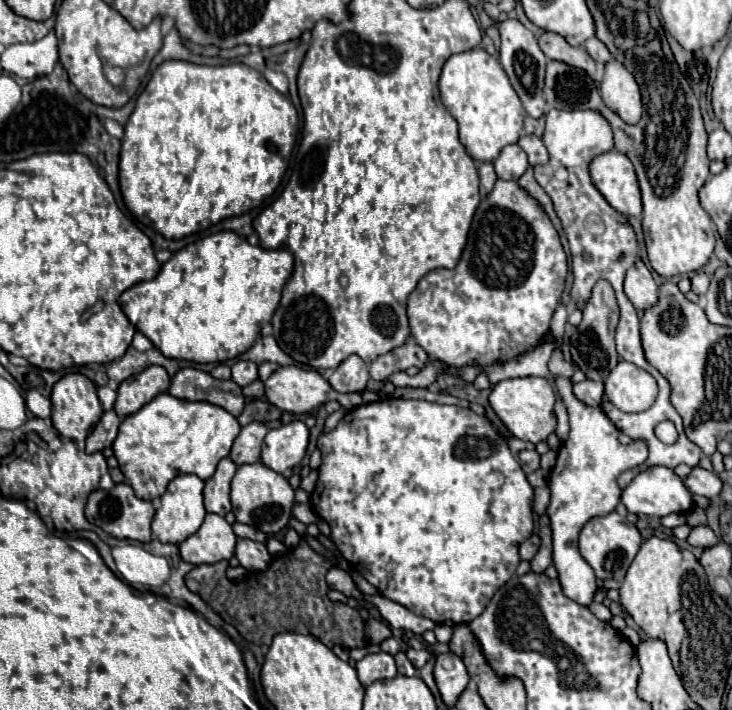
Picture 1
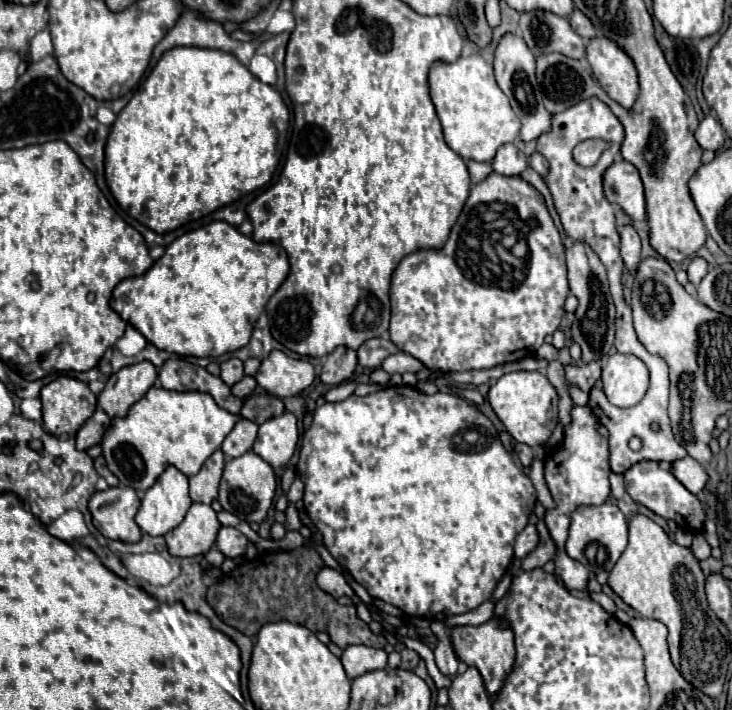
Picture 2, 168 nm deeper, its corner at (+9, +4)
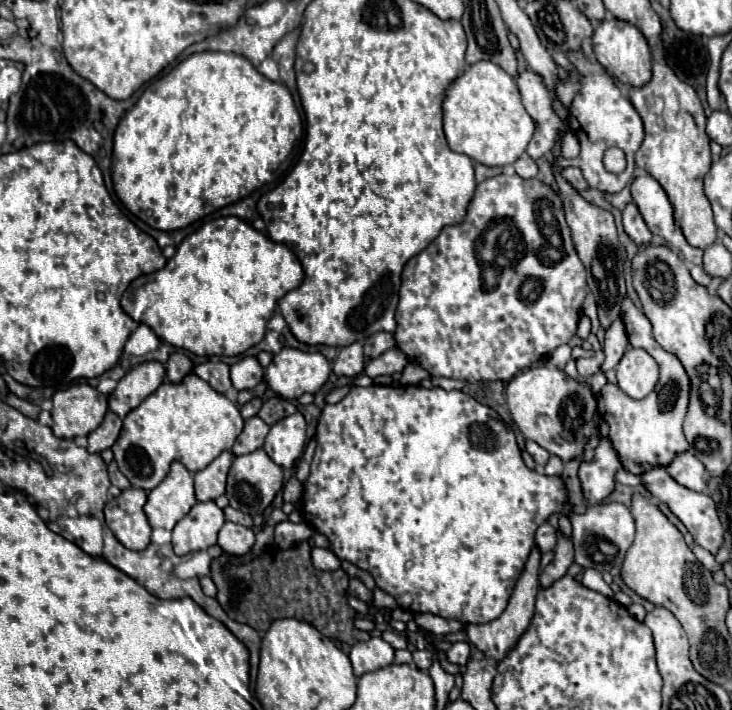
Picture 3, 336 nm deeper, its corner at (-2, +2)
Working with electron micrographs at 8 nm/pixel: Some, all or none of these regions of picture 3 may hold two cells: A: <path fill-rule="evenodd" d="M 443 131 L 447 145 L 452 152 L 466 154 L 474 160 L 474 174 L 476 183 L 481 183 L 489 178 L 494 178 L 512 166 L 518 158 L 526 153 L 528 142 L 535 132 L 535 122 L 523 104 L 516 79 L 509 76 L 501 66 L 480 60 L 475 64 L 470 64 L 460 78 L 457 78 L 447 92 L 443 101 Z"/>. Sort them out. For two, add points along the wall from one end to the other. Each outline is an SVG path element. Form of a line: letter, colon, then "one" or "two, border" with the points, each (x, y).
A: two, border (474, 163), (502, 166), (505, 169)

